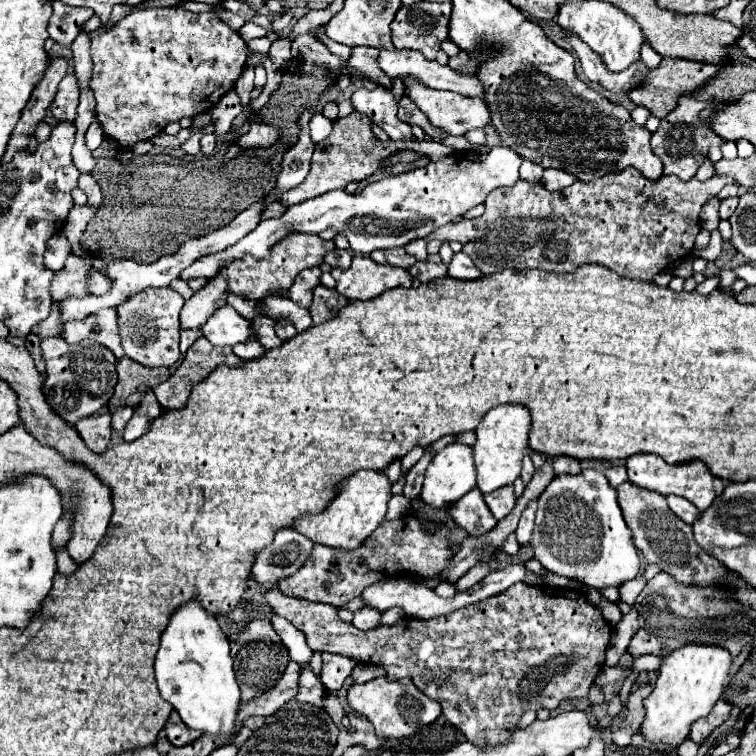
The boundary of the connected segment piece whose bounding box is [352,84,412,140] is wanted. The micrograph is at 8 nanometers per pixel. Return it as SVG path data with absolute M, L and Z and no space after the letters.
M378 84L376 90L360 88L352 94L354 110L364 112L376 126L380 126L390 138L412 138L410 126L398 118L398 100L388 88Z

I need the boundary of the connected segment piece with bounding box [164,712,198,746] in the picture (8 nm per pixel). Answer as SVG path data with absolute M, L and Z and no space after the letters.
M172 712L172 714L170 714L164 730L166 730L166 738L168 738L170 744L174 744L174 746L186 746L186 744L190 744L190 742L194 742L194 740L198 738L198 732L192 732L192 730L180 720L178 712Z

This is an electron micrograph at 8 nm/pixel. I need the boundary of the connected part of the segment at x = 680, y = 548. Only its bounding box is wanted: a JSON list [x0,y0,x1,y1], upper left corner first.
[616,480,734,588]

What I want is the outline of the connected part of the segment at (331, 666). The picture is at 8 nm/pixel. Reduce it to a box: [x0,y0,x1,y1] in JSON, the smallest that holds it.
[320,654,358,690]

